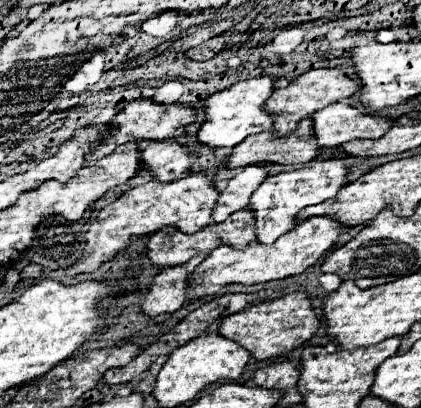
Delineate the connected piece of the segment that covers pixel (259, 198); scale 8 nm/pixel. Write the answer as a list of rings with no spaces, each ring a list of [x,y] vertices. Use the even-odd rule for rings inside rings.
[[[332,158],[332,160],[322,160],[314,162],[312,166],[304,166],[298,170],[288,170],[280,172],[276,176],[268,176],[262,186],[250,196],[248,208],[254,212],[256,220],[256,240],[260,244],[272,244],[276,242],[282,234],[292,230],[296,226],[296,214],[310,206],[324,202],[328,198],[334,198],[342,186],[346,186],[346,166],[344,160]]]

